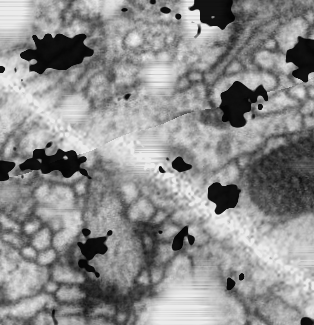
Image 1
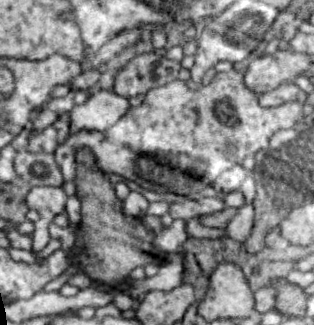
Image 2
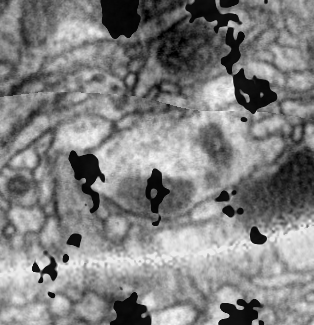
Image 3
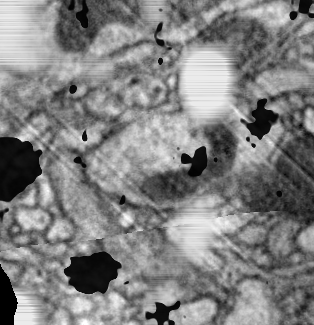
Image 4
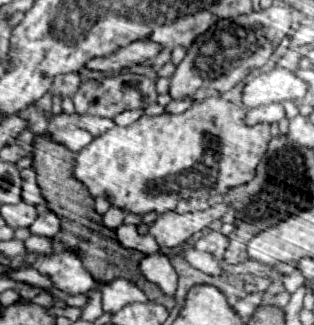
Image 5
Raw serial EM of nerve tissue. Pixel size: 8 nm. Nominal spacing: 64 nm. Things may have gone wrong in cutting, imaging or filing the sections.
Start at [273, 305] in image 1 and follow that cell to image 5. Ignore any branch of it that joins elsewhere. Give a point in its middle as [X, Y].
[268, 321]

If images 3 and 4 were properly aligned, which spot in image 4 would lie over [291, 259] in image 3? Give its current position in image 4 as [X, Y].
[309, 248]

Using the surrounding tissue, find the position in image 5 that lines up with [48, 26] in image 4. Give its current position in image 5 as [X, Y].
[42, 21]

